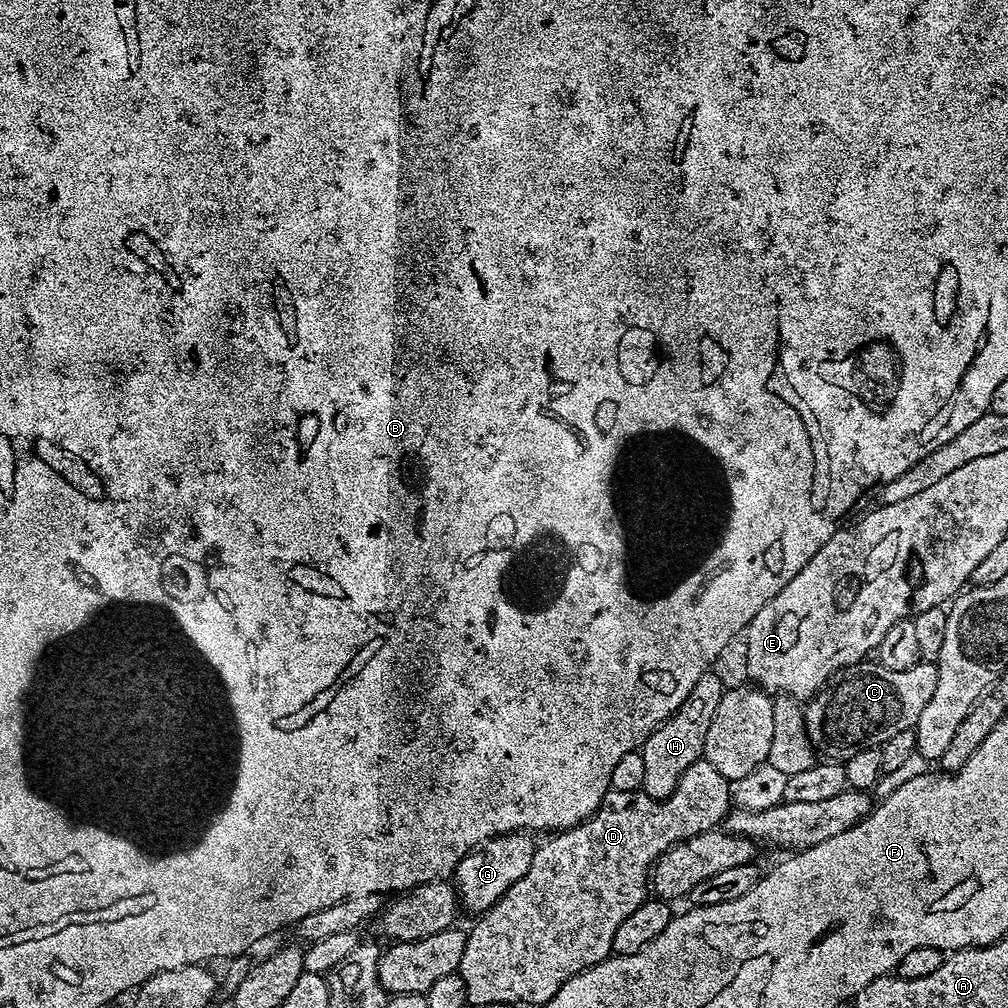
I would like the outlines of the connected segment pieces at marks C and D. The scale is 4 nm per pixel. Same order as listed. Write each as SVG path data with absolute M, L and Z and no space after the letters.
M879 662L854 663L848 668L840 669L811 700L807 701L806 707L803 709L805 730L808 732L809 739L812 740L813 748L821 757L827 758L832 762L846 761L858 750L862 750L863 748L879 748L881 744L886 742L886 738L894 738L894 734L900 733L901 730L915 728L922 710L926 707L926 702L930 702L930 698L934 694L934 686L938 686L938 670L935 663L921 662L910 666L910 670L886 670L886 666L882 666Z
M701 758L682 774L678 786L674 786L674 794L665 800L650 798L642 790L609 790L596 813L587 820L549 835L545 839L548 841L537 847L530 870L502 894L491 910L477 919L480 921L473 928L467 929L466 950L462 950L459 973L462 982L466 982L469 1005L506 1002L510 1006L542 1006L550 1002L570 978L613 955L612 943L618 926L649 899L650 869L656 859L678 842L699 832L719 829L725 823L733 807L728 785L729 781L722 778L708 760Z

